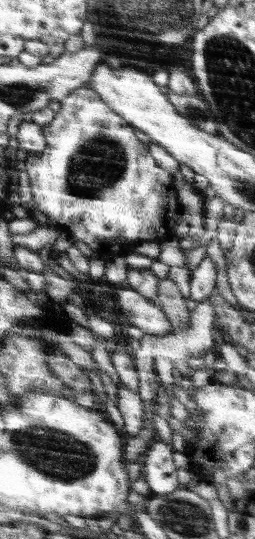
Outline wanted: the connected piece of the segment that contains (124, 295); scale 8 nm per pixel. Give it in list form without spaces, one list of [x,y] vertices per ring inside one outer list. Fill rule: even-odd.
[[[122,289],[118,292],[117,301],[126,319],[145,334],[164,335],[171,332],[173,325],[170,320],[162,308],[150,298],[132,289]]]

